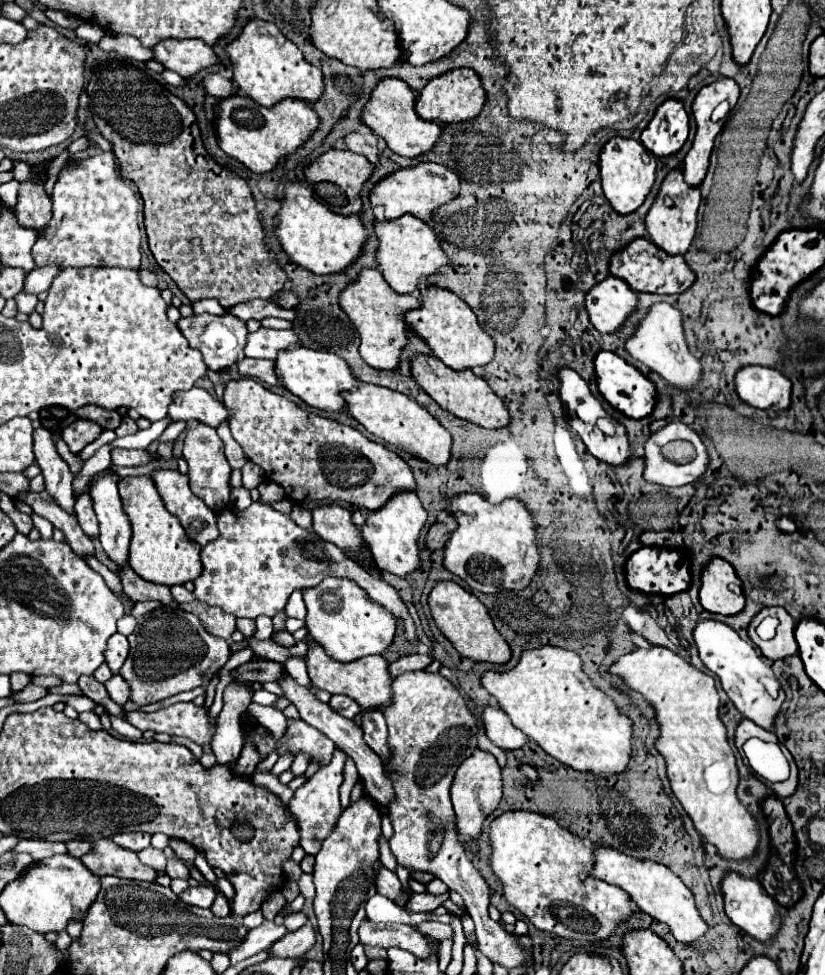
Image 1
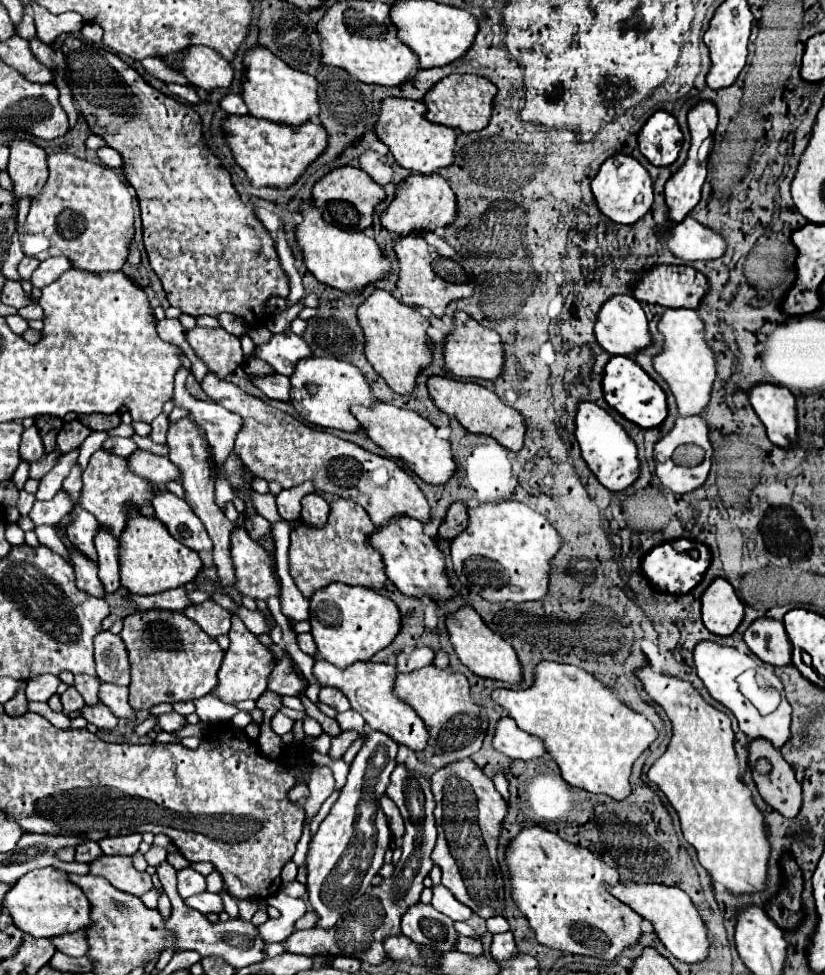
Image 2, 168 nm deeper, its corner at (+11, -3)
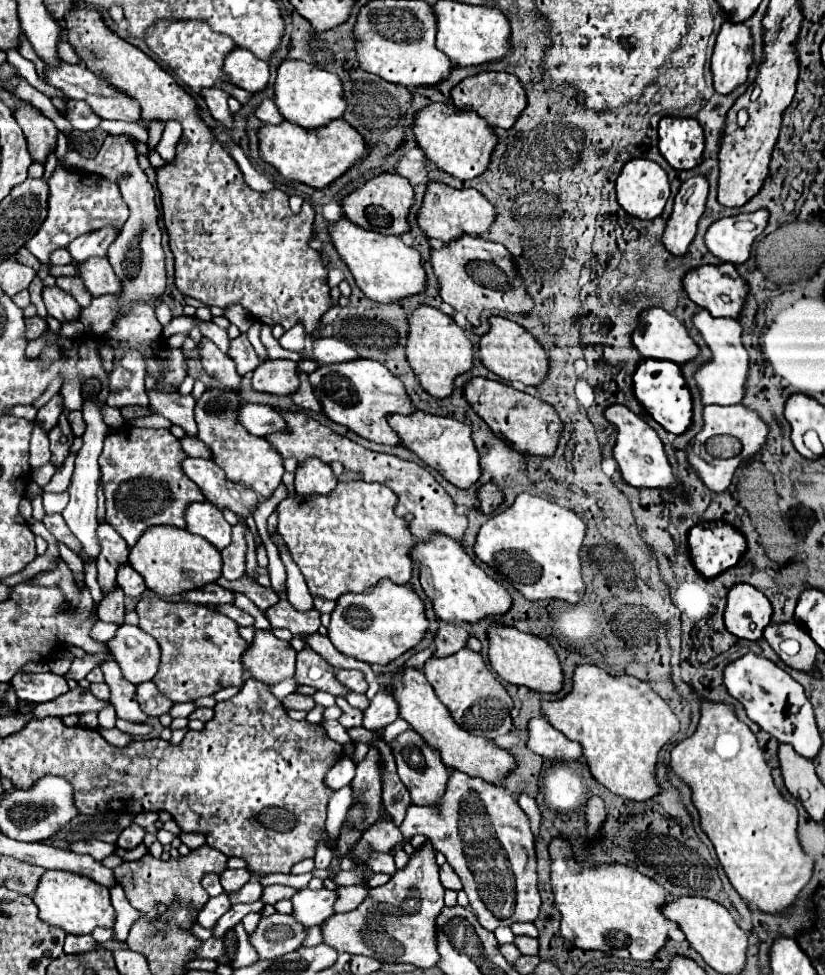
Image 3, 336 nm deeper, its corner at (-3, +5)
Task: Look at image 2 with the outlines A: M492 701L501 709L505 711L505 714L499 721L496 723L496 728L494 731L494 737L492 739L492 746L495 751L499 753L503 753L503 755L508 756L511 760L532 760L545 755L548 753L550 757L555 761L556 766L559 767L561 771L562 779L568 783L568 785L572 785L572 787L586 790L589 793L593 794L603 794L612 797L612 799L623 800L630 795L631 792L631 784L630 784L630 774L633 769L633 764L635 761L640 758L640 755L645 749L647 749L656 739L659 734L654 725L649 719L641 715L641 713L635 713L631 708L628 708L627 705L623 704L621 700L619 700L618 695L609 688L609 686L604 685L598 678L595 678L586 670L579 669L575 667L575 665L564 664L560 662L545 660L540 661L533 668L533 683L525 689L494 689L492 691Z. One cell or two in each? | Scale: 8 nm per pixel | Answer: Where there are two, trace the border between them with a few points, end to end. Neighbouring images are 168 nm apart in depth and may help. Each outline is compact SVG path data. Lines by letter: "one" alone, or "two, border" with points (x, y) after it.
A: two, border (505, 715), (509, 716), (522, 730), (534, 736), (543, 745), (546, 752)

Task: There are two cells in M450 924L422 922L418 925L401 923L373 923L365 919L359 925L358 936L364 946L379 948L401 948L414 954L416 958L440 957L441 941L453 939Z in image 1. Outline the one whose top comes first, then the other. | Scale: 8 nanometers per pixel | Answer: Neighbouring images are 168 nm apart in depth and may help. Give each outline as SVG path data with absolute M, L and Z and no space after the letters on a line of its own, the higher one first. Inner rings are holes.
M365 919L359 925L358 936L364 946L379 948L401 948L414 954L416 958L440 957L441 941L423 934L417 925L401 923L373 923Z
M422 922L417 925L418 930L420 930L425 935L430 935L431 939L438 939L440 941L446 939L453 939L453 928L450 924L444 924L439 922Z

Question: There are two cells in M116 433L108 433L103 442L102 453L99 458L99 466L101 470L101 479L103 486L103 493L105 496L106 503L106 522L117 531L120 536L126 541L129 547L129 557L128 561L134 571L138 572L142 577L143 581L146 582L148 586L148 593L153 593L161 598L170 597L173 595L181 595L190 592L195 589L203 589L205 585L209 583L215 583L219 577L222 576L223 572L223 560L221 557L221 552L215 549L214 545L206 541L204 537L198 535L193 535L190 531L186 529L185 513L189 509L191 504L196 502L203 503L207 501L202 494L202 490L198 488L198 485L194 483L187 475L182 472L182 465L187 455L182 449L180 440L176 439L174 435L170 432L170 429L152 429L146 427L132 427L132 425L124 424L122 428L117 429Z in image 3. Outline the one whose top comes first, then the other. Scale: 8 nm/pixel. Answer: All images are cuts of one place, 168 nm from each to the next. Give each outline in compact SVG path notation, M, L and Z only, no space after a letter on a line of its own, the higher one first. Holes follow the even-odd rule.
M124 424L116 433L108 433L103 442L99 458L103 493L106 503L106 522L126 541L129 548L134 547L138 539L150 528L172 526L185 529L185 513L191 504L207 501L202 490L182 472L182 465L187 455L180 440L176 439L170 429L152 429L132 427Z
M156 526L145 531L134 547L129 548L128 561L146 582L148 593L161 598L203 589L205 585L215 583L223 572L221 552L214 545L186 528L172 526Z

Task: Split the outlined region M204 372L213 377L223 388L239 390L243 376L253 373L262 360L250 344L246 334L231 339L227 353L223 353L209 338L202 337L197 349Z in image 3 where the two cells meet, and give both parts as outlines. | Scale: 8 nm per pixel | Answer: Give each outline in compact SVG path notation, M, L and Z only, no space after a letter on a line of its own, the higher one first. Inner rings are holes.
M241 334L240 337L231 339L227 355L235 361L240 376L245 376L253 373L263 362L256 353L246 334Z
M202 337L197 349L204 372L213 377L223 388L239 390L243 376L237 371L235 361L218 349L209 338Z

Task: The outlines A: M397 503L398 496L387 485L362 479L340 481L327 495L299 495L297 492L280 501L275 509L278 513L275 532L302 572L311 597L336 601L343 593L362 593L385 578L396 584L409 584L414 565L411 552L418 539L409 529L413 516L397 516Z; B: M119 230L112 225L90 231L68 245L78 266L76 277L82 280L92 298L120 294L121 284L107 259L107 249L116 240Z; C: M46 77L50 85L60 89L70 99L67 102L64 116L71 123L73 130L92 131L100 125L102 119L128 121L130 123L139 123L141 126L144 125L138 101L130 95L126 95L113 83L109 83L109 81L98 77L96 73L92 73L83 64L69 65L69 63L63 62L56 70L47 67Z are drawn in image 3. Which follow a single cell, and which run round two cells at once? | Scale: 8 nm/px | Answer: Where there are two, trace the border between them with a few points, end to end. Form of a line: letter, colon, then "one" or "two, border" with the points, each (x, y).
A: one
B: two, border (106, 256), (90, 256), (76, 263)
C: two, border (70, 100), (82, 99), (102, 118)

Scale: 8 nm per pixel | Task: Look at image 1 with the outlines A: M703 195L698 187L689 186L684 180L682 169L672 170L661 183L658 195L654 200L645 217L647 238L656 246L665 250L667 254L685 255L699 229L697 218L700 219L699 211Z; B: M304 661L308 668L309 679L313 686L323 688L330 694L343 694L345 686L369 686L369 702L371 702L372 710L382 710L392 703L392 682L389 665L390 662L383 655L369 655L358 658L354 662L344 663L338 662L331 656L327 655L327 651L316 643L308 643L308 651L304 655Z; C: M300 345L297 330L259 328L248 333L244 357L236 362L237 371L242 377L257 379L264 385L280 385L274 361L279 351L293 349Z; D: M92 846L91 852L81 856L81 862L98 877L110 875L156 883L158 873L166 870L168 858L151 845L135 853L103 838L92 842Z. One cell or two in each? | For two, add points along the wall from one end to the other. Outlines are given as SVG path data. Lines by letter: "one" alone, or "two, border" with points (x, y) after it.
A: one
B: one
C: two, border (244, 357), (263, 358), (273, 361)
D: two, border (138, 853), (137, 856), (143, 863), (153, 867), (158, 872)

